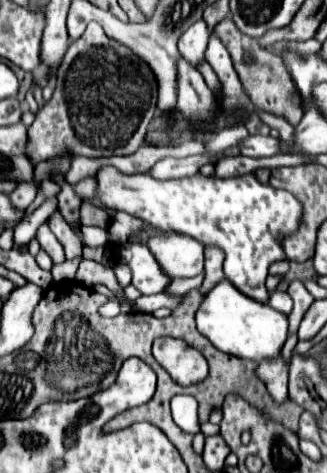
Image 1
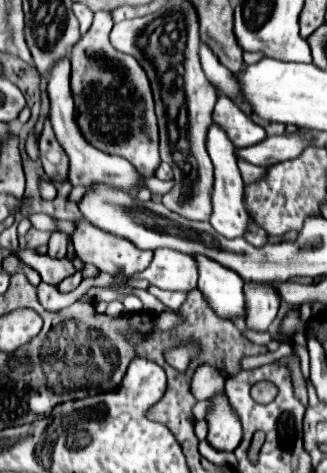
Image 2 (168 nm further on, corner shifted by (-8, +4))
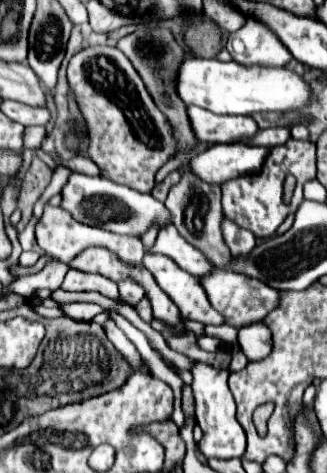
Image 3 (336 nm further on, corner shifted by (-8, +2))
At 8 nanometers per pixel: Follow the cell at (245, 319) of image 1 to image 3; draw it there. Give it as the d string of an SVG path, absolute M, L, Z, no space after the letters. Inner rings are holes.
M168 226L168 230L160 230L152 252L170 256L180 268L184 268L186 272L198 278L204 278L214 272L214 266L212 262L208 262L204 252L192 246L190 242L186 242L174 226Z

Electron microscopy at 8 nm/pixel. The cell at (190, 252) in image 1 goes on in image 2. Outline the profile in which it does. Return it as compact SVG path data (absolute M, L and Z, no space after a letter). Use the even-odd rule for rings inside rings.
M160 248L154 250L152 264L140 276L160 290L190 292L196 288L198 268L192 256L172 248Z

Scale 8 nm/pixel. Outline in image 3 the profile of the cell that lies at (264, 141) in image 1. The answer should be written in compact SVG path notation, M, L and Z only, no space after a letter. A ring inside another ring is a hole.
M188 106L188 116L200 142L232 144L252 138L258 132L258 124L252 116L220 116L196 106Z

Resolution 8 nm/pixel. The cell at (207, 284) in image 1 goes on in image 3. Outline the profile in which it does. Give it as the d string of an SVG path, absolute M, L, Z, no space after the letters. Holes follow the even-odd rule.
M226 216L222 218L222 234L226 246L234 254L248 254L248 250L252 250L252 246L256 244L256 238L250 230L242 230L236 222L232 222Z

